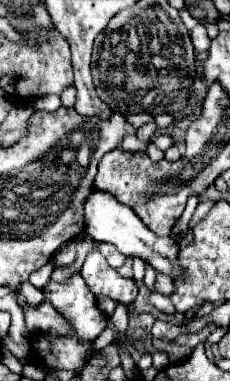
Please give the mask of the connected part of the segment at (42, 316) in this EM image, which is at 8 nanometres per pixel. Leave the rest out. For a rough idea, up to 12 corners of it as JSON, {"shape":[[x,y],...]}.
{"shape":[[20,295],[25,324],[31,333],[51,331],[74,332],[48,301],[32,307]]}

